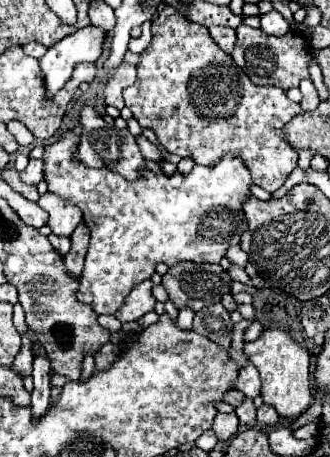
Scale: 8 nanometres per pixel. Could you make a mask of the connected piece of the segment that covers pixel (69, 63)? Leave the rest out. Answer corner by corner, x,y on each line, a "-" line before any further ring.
85,27
53,47
39,59
39,67
45,79
45,97
51,99
71,77
77,63
97,61
101,55
101,45
105,31
99,27

